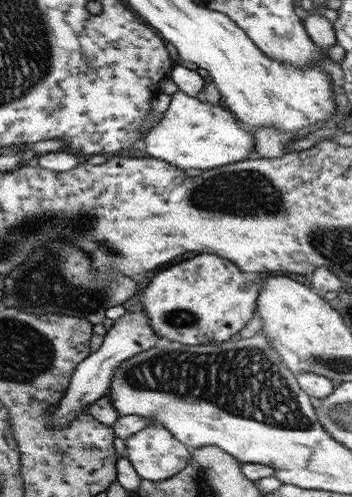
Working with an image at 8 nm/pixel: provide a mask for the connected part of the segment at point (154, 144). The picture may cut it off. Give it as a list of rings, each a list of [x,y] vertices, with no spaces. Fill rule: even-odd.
[[[180,91],[171,96],[168,110],[143,139],[150,157],[168,161],[183,170],[210,170],[249,160],[254,155],[254,140],[253,132],[242,130],[232,112],[224,110],[220,104],[200,102],[198,97],[186,96]]]

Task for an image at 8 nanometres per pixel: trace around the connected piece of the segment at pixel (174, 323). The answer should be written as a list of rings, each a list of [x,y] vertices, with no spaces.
[[[200,254],[188,262],[162,270],[152,278],[140,297],[142,310],[158,336],[192,346],[230,340],[254,318],[256,298],[259,298],[258,288],[246,282],[236,264],[214,254]]]

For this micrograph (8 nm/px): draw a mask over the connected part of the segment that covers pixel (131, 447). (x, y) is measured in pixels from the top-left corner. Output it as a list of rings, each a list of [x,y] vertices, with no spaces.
[[[152,423],[125,440],[126,457],[131,461],[141,479],[163,481],[171,479],[188,466],[192,451],[163,424]]]

